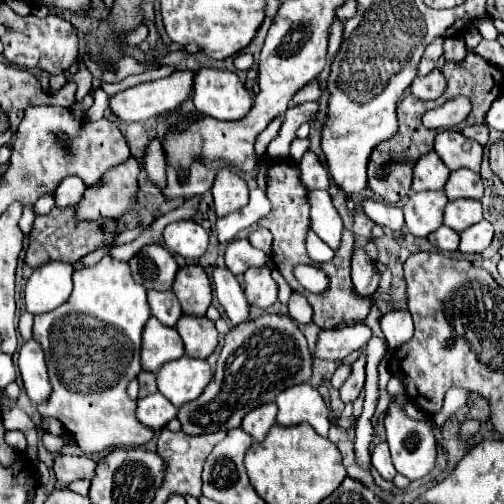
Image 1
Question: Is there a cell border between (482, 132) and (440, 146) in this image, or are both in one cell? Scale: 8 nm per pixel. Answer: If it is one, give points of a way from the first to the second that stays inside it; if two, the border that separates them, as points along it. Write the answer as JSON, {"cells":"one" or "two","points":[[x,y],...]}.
{"cells":"two","points":[[460,130],[465,137],[474,139],[483,146]]}

